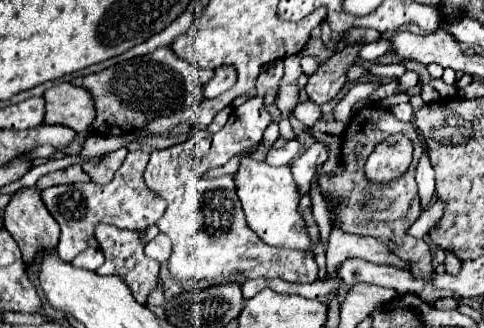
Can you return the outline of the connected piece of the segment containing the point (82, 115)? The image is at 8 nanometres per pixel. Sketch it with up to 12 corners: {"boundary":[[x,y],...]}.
{"boundary":[[86,88],[46,90],[44,124],[90,130],[96,112]]}

